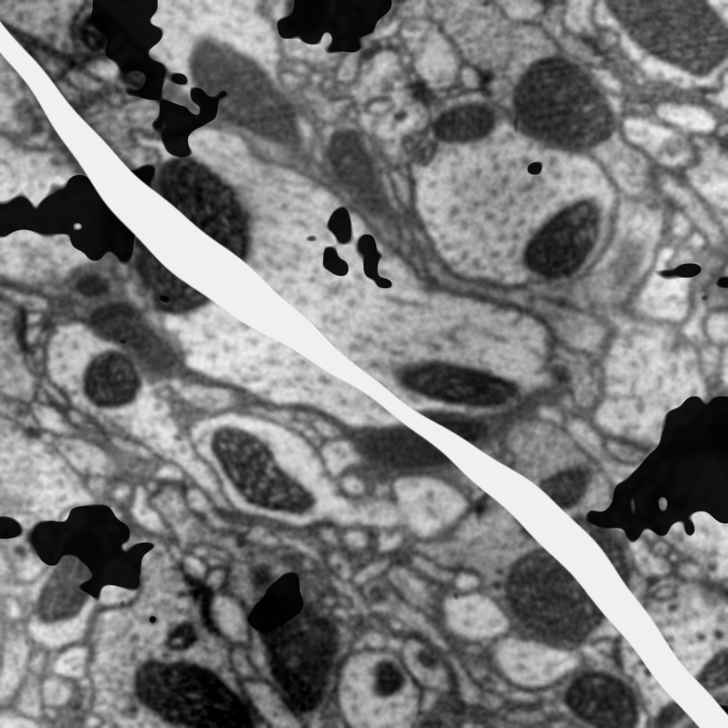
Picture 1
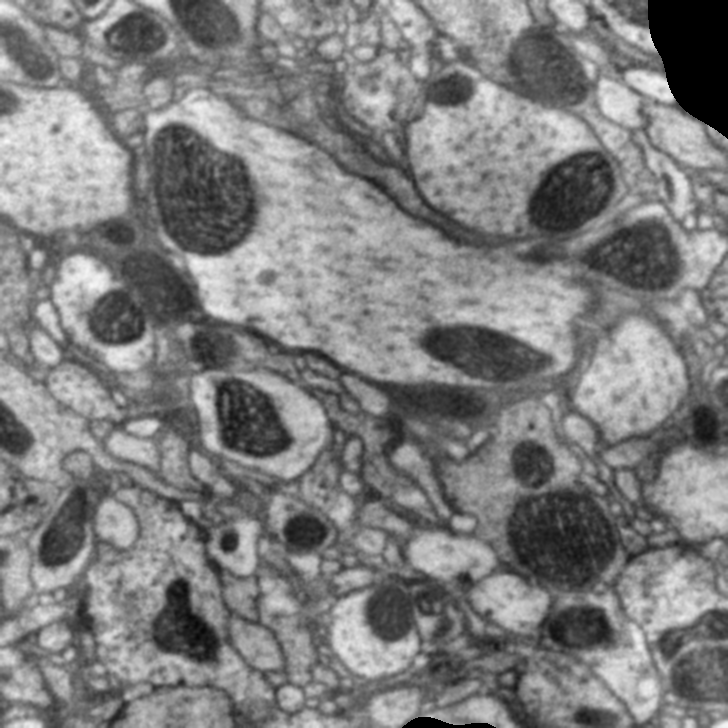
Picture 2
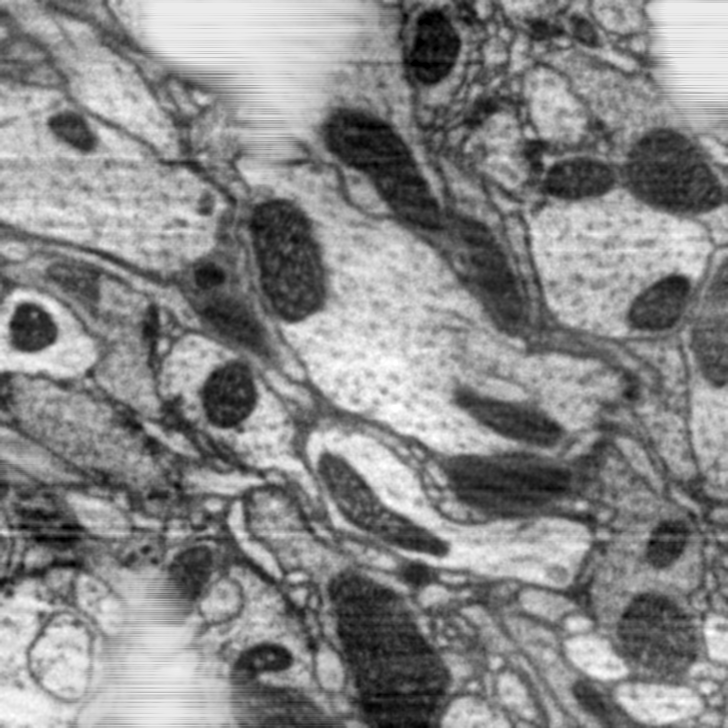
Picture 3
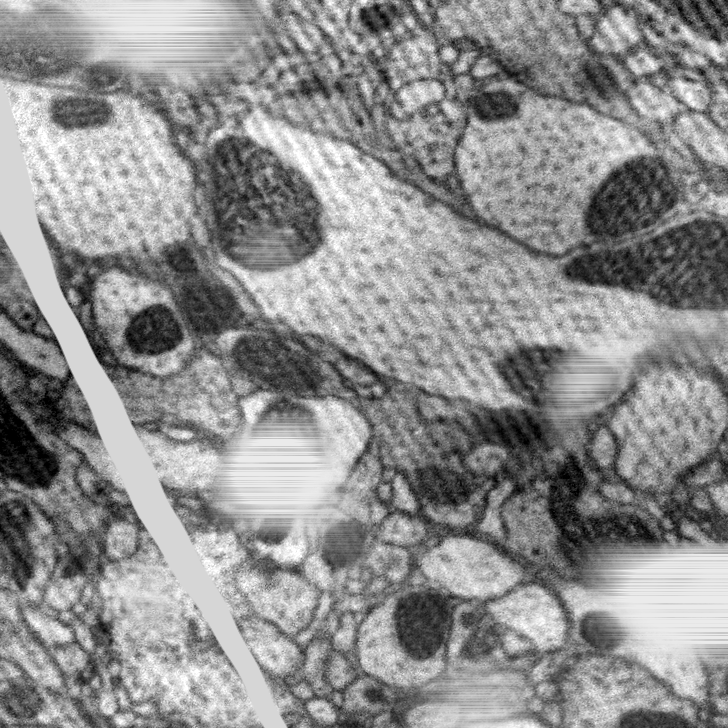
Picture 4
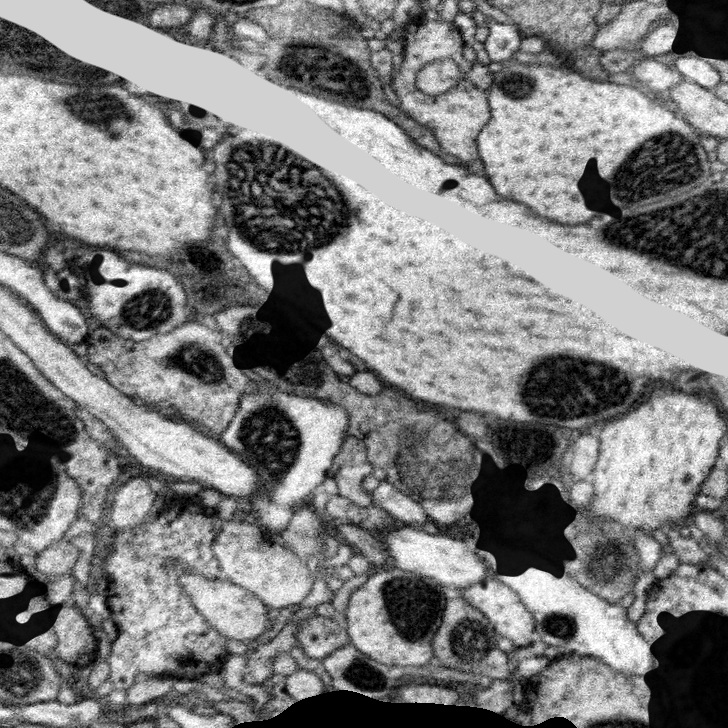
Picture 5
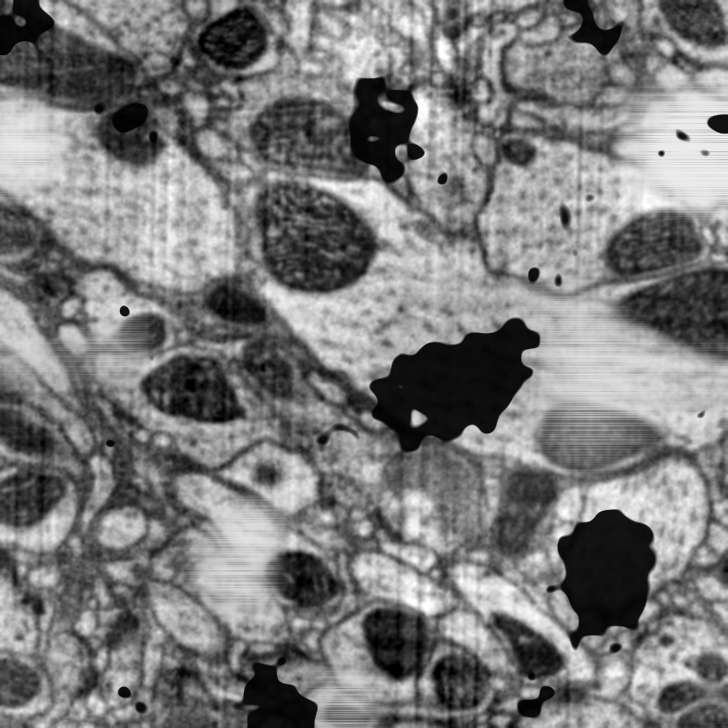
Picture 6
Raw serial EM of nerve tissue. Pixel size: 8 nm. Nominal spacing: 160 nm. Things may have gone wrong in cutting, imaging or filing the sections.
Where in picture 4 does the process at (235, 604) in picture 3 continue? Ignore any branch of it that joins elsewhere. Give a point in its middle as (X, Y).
(122, 539)

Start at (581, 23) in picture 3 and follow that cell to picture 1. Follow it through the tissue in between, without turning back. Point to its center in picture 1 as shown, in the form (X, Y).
(519, 8)

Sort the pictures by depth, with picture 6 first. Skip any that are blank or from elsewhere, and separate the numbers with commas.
6, 5, 4, 2, 1, 3

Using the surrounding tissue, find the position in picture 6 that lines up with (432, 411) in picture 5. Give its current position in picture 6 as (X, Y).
(433, 445)

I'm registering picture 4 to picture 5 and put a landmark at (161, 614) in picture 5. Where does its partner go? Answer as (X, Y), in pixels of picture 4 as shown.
(154, 644)

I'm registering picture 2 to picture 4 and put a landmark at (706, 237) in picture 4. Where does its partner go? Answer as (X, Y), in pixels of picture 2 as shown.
(659, 224)

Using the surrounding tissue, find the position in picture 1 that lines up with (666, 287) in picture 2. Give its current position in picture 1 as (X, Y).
(680, 323)

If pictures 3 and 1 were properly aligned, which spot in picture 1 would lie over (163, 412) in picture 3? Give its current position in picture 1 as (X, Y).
(49, 404)

